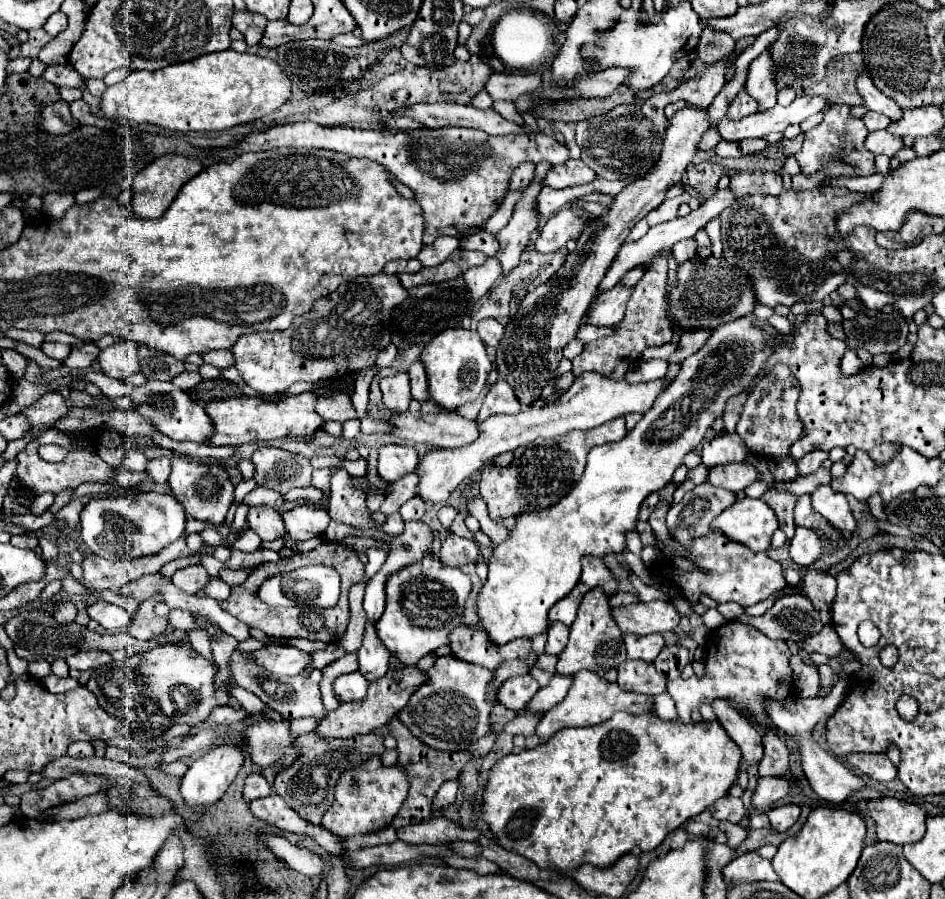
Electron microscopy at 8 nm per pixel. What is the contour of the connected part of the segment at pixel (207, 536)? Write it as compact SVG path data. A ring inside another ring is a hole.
M207 527L207 529L205 529L205 531L201 531L199 535L203 537L203 543L205 543L205 545L211 545L211 547L227 545L227 539L225 539L225 537L221 537L221 535L217 533L217 529L213 529L213 527Z

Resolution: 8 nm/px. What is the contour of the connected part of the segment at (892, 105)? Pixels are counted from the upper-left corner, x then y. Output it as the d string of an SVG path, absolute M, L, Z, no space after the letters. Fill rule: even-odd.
M857 73L857 93L863 97L863 107L871 109L871 111L877 111L877 113L883 113L887 115L891 121L897 121L901 117L901 109L897 107L897 103L893 99L889 99L887 95L883 95L875 85L873 81L869 79L869 75L865 73Z

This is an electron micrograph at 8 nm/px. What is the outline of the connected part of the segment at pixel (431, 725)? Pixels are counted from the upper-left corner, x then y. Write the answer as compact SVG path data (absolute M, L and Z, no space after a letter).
M453 655L439 657L431 669L425 671L427 681L419 687L409 703L397 713L397 719L413 729L425 729L423 743L439 751L465 751L473 741L489 733L489 713L495 701L487 701L485 687L493 673L481 665L471 665Z

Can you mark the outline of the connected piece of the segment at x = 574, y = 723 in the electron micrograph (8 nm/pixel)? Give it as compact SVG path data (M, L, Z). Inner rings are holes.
M579 671L577 675L573 675L573 685L571 685L567 697L541 717L535 733L543 743L549 737L553 737L559 729L599 725L599 723L605 723L607 719L611 719L617 711L625 711L631 715L647 713L647 711L651 711L651 697L623 691L623 689L619 689L617 683L607 683L605 679L593 675L593 671Z

